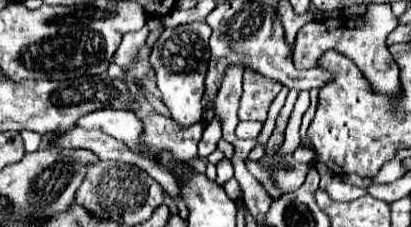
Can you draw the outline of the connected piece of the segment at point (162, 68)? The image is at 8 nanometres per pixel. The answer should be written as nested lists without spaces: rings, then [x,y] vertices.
[[[192,22],[176,28],[166,28],[156,44],[152,46],[152,68],[156,72],[158,90],[162,94],[162,102],[170,110],[170,118],[180,124],[182,128],[188,128],[202,120],[202,94],[204,94],[204,76],[208,66],[208,38],[210,28],[206,22]]]

